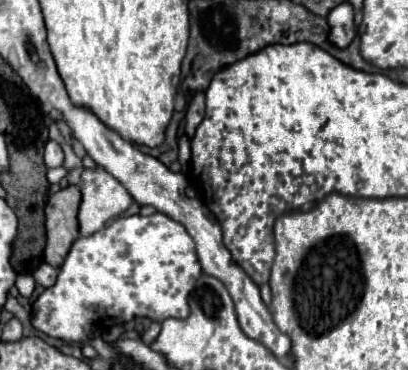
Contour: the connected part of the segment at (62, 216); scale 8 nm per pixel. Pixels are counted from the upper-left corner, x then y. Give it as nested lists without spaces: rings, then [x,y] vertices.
[[[69,185],[53,193],[45,205],[45,261],[49,265],[61,265],[67,257],[73,241],[79,237],[77,209],[81,203],[81,193],[75,185]]]

